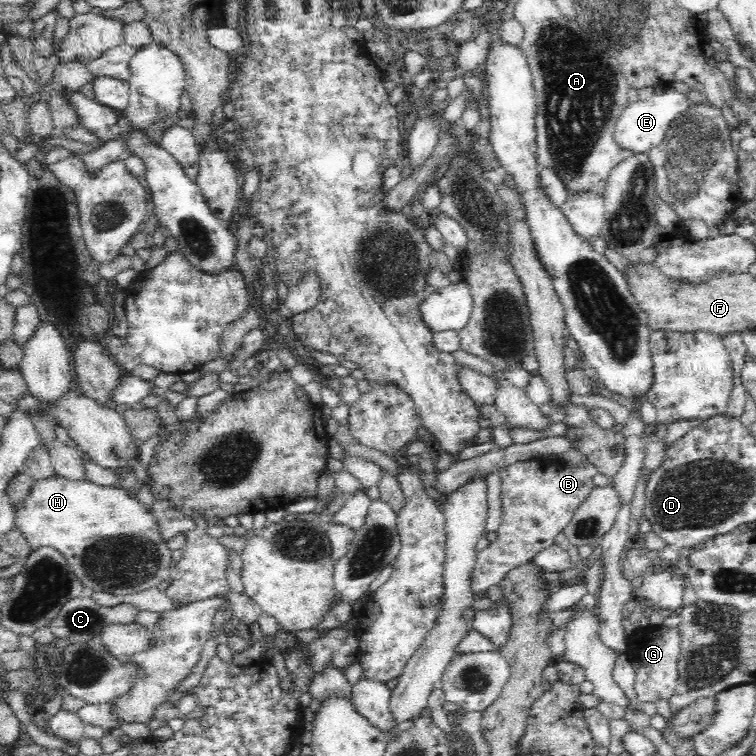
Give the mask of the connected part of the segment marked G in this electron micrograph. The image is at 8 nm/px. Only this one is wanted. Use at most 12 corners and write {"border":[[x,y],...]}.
{"border":[[640,628],[627,639],[638,702],[672,698],[679,628]]}

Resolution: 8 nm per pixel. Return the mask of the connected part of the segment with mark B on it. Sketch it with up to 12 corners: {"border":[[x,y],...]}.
{"border":[[587,462],[499,470],[497,539],[477,553],[473,597],[554,543],[596,486]]}

